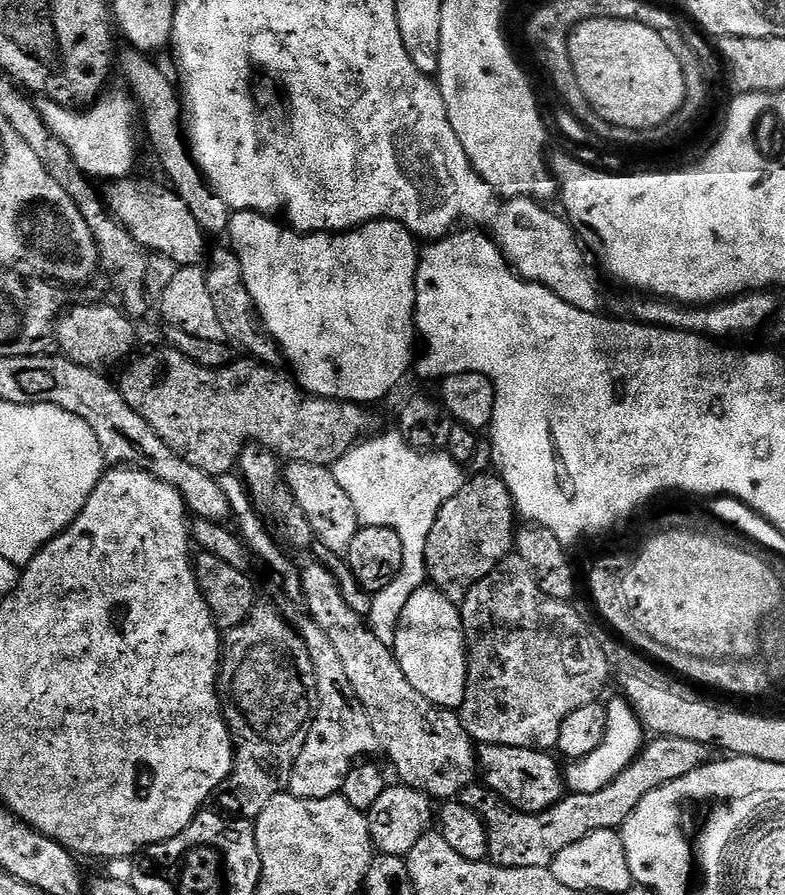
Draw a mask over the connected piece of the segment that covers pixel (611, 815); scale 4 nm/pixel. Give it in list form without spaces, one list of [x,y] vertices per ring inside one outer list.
[[[657,736],[645,743],[614,782],[602,786],[602,790],[595,794],[574,792],[565,795],[563,800],[544,812],[519,812],[480,782],[463,788],[458,798],[482,818],[488,835],[488,860],[491,863],[503,868],[551,869],[554,858],[558,858],[566,846],[574,846],[574,842],[586,838],[586,834],[594,834],[594,830],[623,829],[626,818],[634,814],[638,802],[642,802],[646,794],[665,786],[666,782],[674,782],[674,778],[682,778],[698,770],[704,764],[711,764],[713,759],[713,749],[702,742]]]

